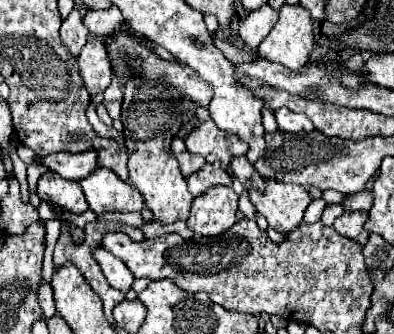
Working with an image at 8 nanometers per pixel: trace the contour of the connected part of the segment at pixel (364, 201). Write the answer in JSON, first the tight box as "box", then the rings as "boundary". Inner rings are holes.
{"box":[342,190,372,212],"boundary":[[[366,190],[356,192],[356,194],[348,194],[348,196],[344,196],[344,202],[342,202],[344,210],[364,210],[364,212],[368,212],[370,206],[372,206],[372,194],[368,194]]]}

